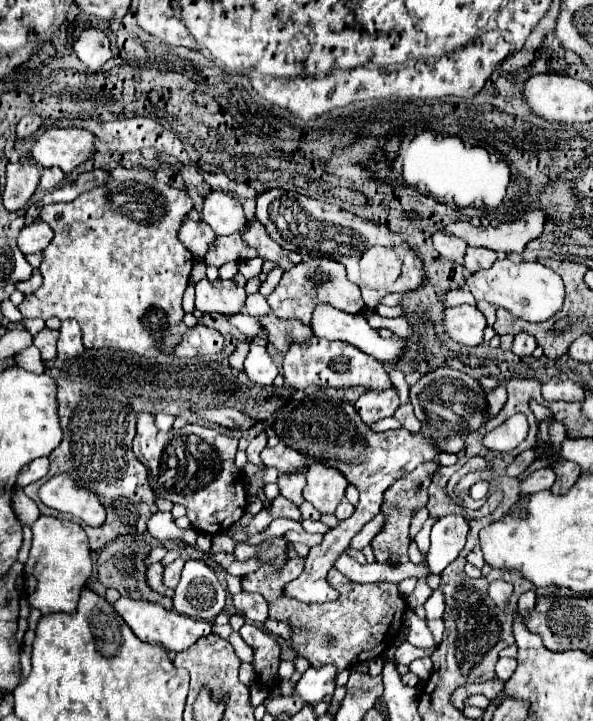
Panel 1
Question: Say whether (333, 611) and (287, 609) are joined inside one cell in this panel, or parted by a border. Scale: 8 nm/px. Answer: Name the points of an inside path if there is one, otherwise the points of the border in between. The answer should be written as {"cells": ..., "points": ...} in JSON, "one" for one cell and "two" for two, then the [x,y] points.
{"cells":"one","points":[[311,620]]}

